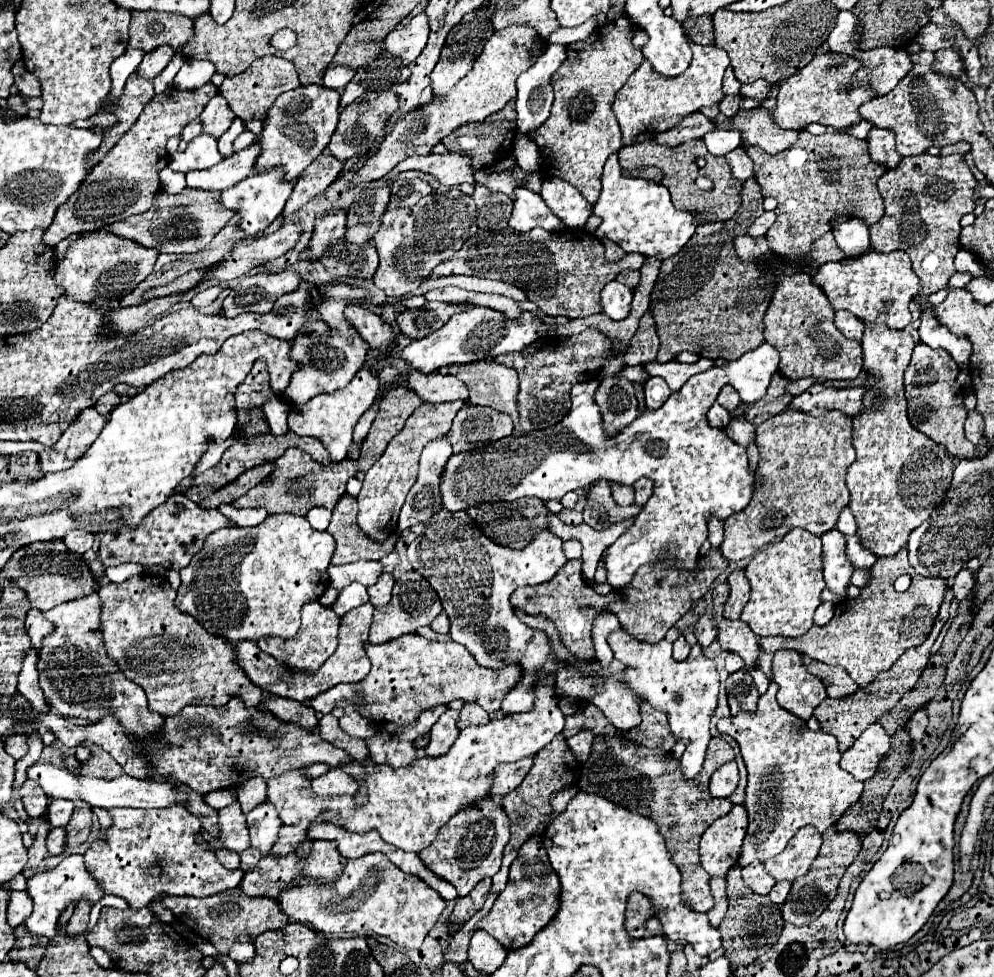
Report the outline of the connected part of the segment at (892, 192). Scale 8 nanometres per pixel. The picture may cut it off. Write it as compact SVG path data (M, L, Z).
M912 155L904 157L896 169L888 169L878 189L884 199L884 217L870 227L872 251L890 253L902 249L912 259L912 269L922 281L926 295L946 287L954 269L954 257L960 249L960 219L976 207L976 179L962 155Z

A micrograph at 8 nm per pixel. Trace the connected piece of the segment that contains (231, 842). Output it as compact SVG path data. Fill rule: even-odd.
M232 803L218 811L218 823L220 823L220 835L218 841L224 849L232 849L240 854L250 847L249 831L246 816L242 812L239 803Z

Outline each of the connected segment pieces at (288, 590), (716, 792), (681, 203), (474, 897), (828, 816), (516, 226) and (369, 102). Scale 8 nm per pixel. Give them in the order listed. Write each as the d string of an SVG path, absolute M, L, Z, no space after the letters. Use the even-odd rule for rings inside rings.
M290 513L270 515L264 523L244 529L218 529L206 541L204 547L192 557L190 565L180 571L182 585L178 589L176 607L182 613L196 617L196 621L230 643L236 641L258 641L260 637L294 637L300 627L300 609L308 601L316 601L328 589L328 565L334 555L334 537L328 531L316 531L310 527L306 517Z
M736 761L724 763L710 777L710 793L712 797L730 797L738 785L738 767Z
M654 139L652 141L644 141L644 143L636 143L636 145L630 145L630 147L622 147L618 151L620 155L620 165L622 169L638 169L638 167L646 167L646 165L654 165L654 167L660 167L664 177L662 177L662 185L668 187L670 195L672 195L672 203L678 207L678 209L688 209L688 211L702 211L706 213L710 219L714 215L714 219L718 221L728 221L740 207L740 191L742 191L742 185L744 181L740 179L734 179L732 173L730 173L730 167L728 167L728 159L726 157L716 157L716 155L710 155L704 141L702 139L692 139L684 145L678 145L678 147L664 147L664 145L658 145ZM696 157L706 157L706 167L698 167L694 161ZM696 177L708 177L712 181L712 189L710 191L704 191L700 187L696 187Z
M484 879L480 881L468 897L460 897L456 901L456 907L454 911L450 913L448 917L448 923L454 923L454 925L462 925L466 923L470 917L474 917L486 903L486 897L490 895L490 889L492 889L492 881L490 879Z
M770 681L768 691L758 701L756 713L742 711L732 719L718 721L720 733L730 735L738 741L740 755L748 769L748 787L746 787L744 807L748 809L750 825L748 825L748 833L742 843L740 859L738 859L738 865L742 865L742 867L746 867L754 861L768 861L768 859L776 857L778 853L782 853L786 843L792 839L792 835L804 825L812 825L820 833L826 831L842 817L842 813L850 805L854 805L860 799L862 789L864 789L864 783L856 781L848 771L840 769L838 761L840 761L842 753L838 751L838 743L836 743L834 735L808 729L806 721L802 721L800 717L794 717L792 713L788 713L786 709L782 709L778 705L776 693L778 693L778 685L774 681Z
M524 187L516 189L514 211L510 217L510 227L514 231L532 231L534 227L542 227L546 231L556 231L562 221L548 209L544 199L538 193L532 193Z
M392 91L368 93L368 95L360 97L360 99L356 99L352 105L342 109L338 129L334 131L334 135L330 139L330 145L328 145L328 153L332 153L336 159L342 159L342 161L364 155L372 147L372 143L376 141L380 131L386 127L390 115L396 109L398 109L398 97Z

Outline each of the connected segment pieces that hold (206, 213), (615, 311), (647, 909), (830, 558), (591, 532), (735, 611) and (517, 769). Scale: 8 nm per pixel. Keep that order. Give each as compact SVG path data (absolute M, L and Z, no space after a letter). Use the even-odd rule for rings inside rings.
M184 189L178 195L160 191L160 207L152 207L152 211L132 215L120 223L112 223L106 227L106 231L138 241L144 247L158 249L160 253L196 253L204 249L222 227L226 227L234 213L236 211L220 205L220 191Z
M614 280L608 283L602 291L602 309L604 315L612 317L614 321L622 321L630 315L632 303L632 289Z
M632 893L628 897L628 905L626 905L626 931L632 939L640 939L646 935L644 923L646 919L652 917L652 901L648 897L644 897L642 893Z
M834 529L822 537L822 559L824 559L824 579L826 587L844 593L852 577L852 563L846 557L846 537Z
M554 513L548 517L548 521L550 521L550 531L556 533L560 539L564 539L564 541L576 539L576 541L582 543L582 547L584 547L584 553L582 553L582 555L584 555L584 559L586 559L584 579L586 579L586 581L592 581L602 551L604 551L606 547L610 547L610 545L634 523L634 517L610 525L606 531L596 531L596 529L592 529L592 527L586 525L586 523L580 523L580 525L576 525L576 527L564 525Z
M740 569L728 577L728 585L730 585L730 599L724 605L724 617L734 621L734 619L740 619L740 611L750 599L750 583L744 577L744 571Z
M534 756L520 759L516 763L504 763L496 769L496 775L494 775L494 785L490 789L490 793L494 797L504 797L506 793L510 793L512 789L516 789L522 779L528 775L530 767L534 765Z

